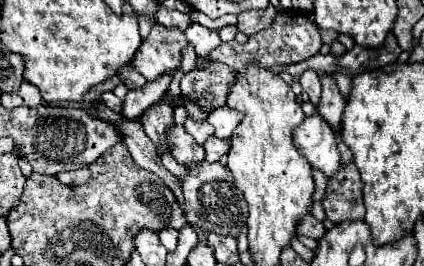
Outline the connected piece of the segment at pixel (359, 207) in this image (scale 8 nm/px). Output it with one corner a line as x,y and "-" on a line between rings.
355,164
343,166
341,172
337,172
335,178
331,178
327,184
327,194
323,198
327,218
335,224
345,220
363,220
365,206
361,198
361,188
363,182

